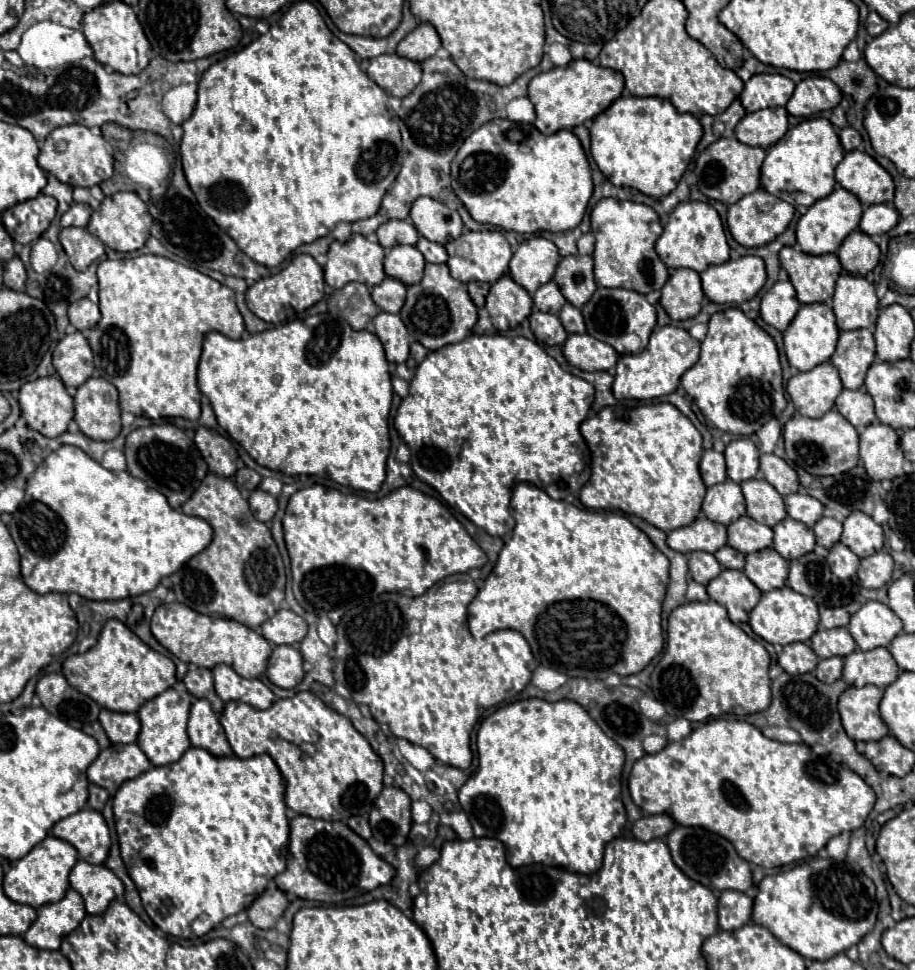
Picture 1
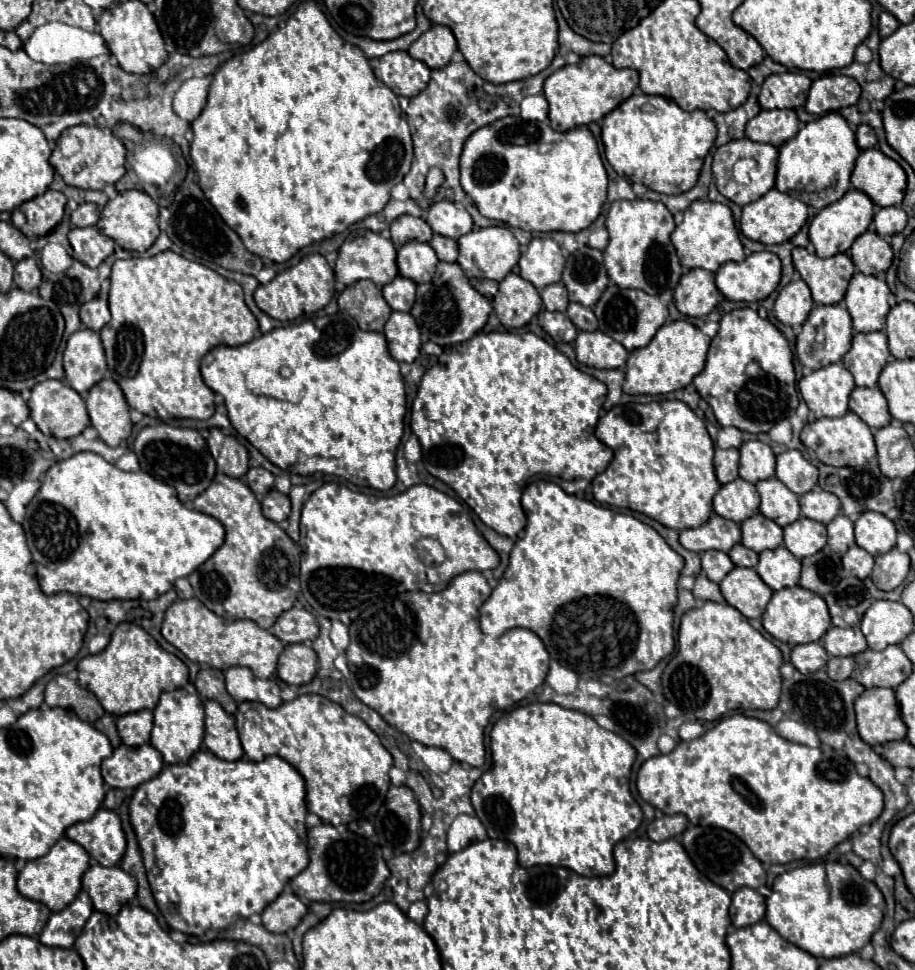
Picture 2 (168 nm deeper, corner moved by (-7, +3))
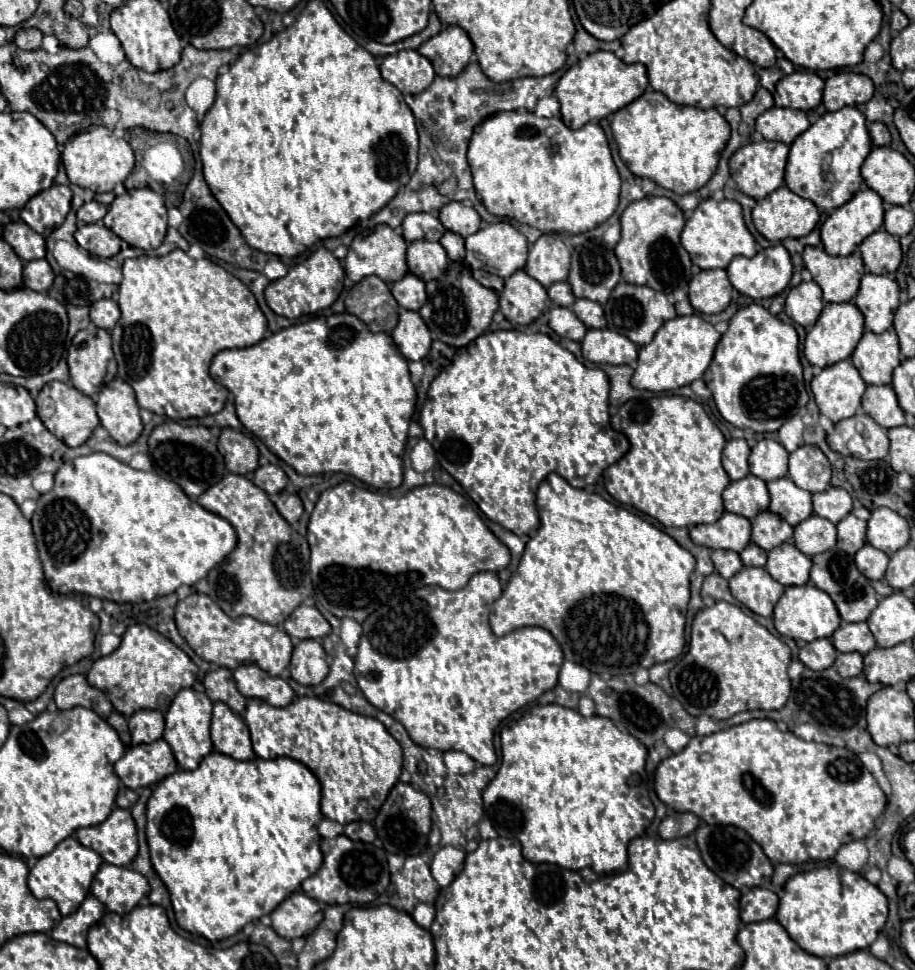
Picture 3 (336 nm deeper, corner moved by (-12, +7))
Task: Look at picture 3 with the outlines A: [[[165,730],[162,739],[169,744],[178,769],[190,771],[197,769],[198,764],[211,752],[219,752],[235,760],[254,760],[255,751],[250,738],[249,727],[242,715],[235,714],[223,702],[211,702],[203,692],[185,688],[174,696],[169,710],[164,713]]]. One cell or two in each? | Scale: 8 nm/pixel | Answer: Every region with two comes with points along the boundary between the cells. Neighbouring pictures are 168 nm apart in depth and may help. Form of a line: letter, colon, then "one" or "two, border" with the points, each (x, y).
A: two, border (213, 702), (209, 734), (214, 750)

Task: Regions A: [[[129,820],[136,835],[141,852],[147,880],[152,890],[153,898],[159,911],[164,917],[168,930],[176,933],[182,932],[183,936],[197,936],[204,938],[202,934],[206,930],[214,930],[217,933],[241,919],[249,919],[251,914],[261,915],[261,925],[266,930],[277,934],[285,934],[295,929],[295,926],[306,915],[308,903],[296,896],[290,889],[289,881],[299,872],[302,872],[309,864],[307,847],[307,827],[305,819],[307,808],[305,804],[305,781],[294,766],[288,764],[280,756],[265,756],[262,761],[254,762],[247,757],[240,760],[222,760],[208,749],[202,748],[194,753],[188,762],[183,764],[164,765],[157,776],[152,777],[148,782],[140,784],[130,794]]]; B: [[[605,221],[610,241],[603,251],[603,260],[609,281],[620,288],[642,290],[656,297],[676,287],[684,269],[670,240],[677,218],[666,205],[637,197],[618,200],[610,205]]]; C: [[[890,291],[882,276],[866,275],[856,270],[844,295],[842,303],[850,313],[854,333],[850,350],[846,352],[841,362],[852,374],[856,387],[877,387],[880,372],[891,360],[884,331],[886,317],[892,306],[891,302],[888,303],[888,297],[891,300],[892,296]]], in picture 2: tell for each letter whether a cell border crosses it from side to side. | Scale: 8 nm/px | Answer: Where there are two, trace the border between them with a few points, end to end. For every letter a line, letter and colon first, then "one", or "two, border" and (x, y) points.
A: two, border (287, 885), (273, 900), (261, 914)
B: one
C: two, border (883, 330), (868, 331), (854, 332)

